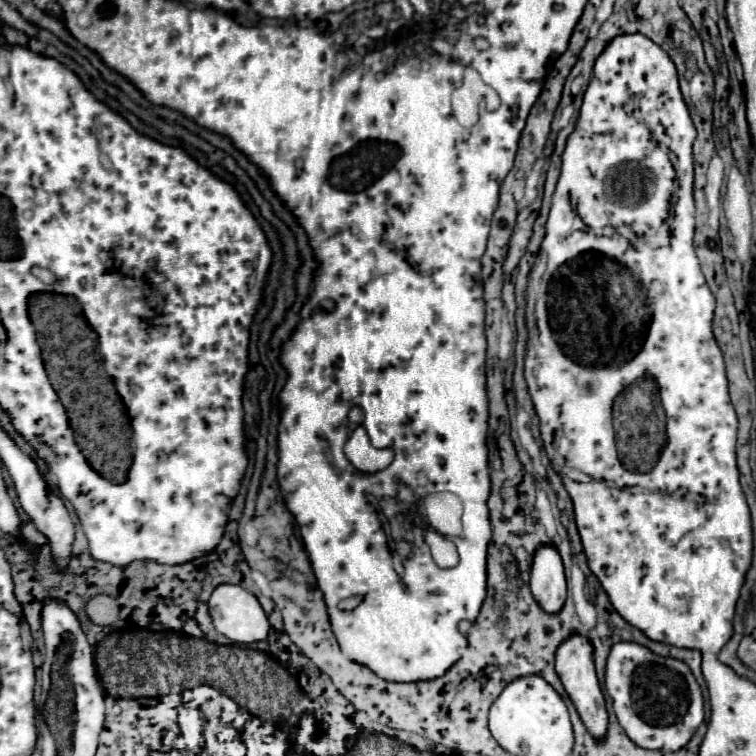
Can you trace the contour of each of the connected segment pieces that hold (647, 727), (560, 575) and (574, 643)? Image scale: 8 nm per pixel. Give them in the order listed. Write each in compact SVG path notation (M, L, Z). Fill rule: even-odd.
M621 641L611 647L606 663L605 690L613 701L619 725L625 729L629 739L643 749L677 751L689 743L691 735L703 723L703 695L691 669L679 659L655 655L643 645Z
M543 545L537 549L531 565L529 587L535 601L545 613L561 611L567 597L567 589L565 589L563 563L555 547Z
M571 635L559 649L557 649L557 659L555 659L555 669L557 675L565 687L565 691L569 693L583 725L587 727L587 731L601 741L607 733L609 727L609 719L607 719L607 709L605 709L605 699L595 675L595 665L593 665L593 647L589 643L589 639L585 639L583 635Z

